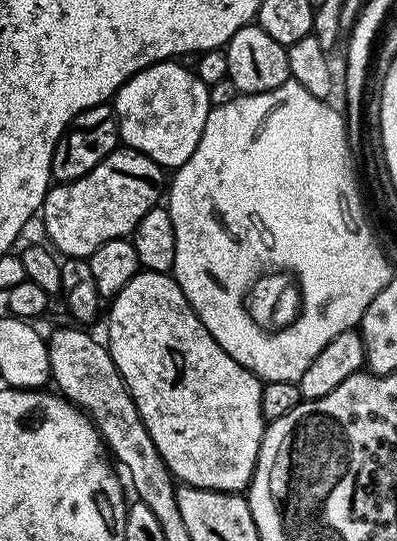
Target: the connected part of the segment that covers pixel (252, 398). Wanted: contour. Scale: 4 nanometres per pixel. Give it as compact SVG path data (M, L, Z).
M138 271L108 304L109 339L107 346L135 405L143 425L162 455L173 478L191 487L208 491L241 493L253 480L259 445L267 421L261 412L262 380L235 361L211 337L187 301L172 274Z

